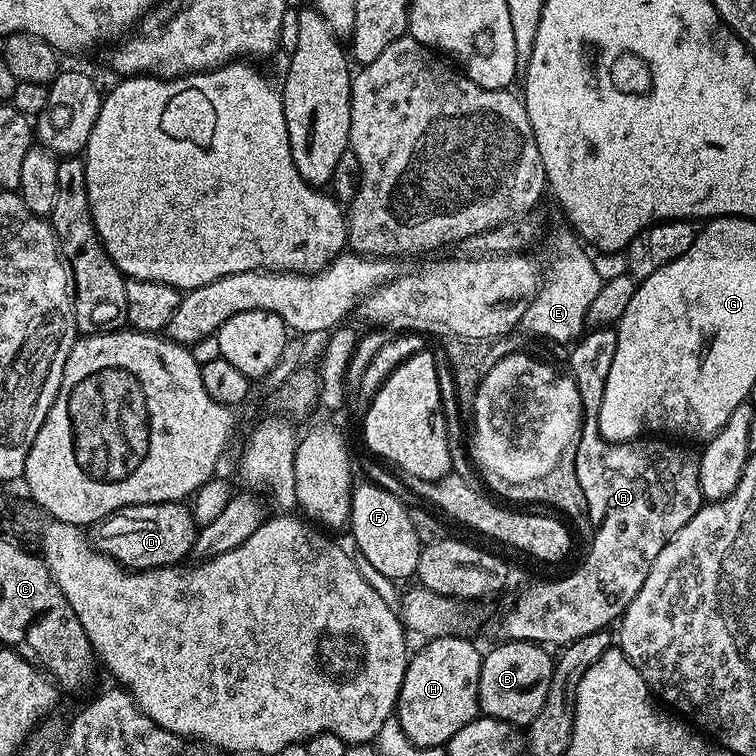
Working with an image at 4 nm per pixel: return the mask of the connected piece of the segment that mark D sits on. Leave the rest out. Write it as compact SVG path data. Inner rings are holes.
M173 502L170 504L135 504L129 508L121 508L119 512L114 512L105 520L101 520L95 531L91 533L90 539L97 552L105 552L111 560L117 560L129 570L143 570L179 565L183 561L180 559L191 553L197 535L198 525L192 516L191 507L184 502Z

